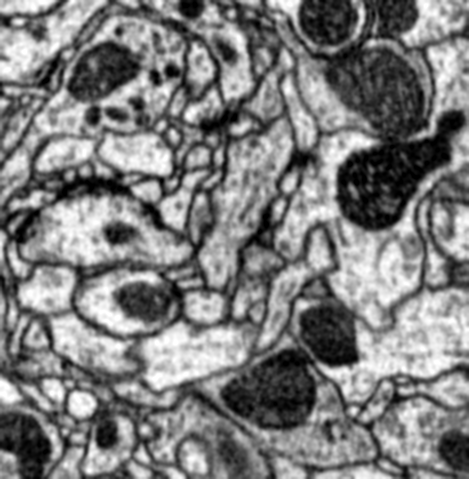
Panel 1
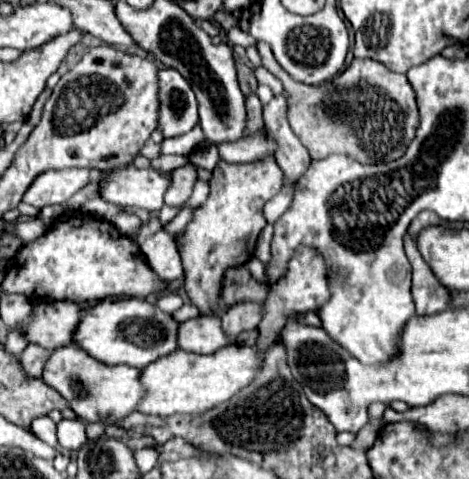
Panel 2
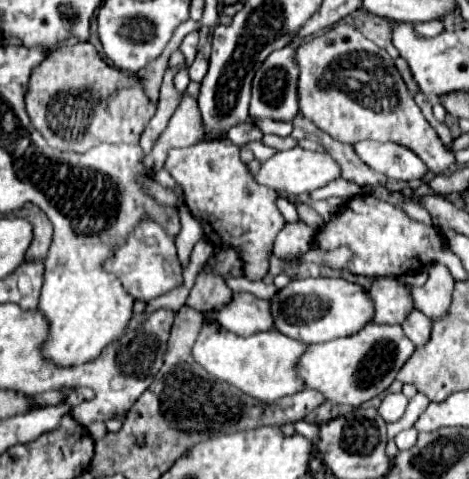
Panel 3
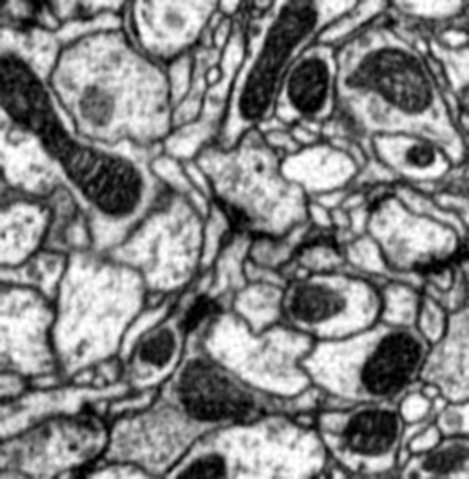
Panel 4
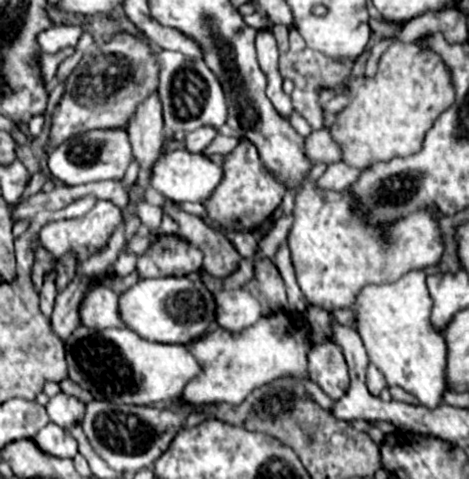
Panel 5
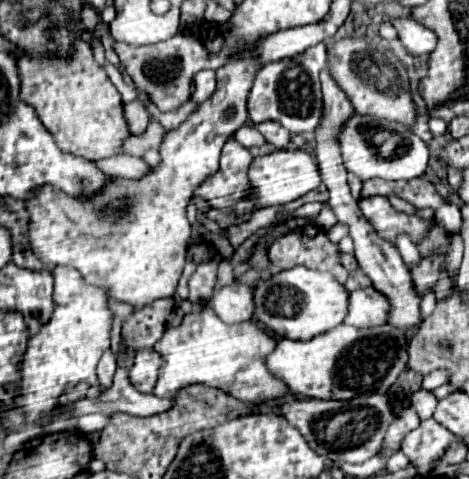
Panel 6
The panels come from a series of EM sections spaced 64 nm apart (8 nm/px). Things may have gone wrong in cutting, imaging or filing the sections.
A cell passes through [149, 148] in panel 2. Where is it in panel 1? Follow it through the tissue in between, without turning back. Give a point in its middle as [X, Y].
[180, 101]

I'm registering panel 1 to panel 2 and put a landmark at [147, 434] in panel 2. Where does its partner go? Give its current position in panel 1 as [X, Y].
[157, 403]

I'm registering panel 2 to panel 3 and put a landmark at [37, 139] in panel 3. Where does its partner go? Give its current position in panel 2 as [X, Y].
[413, 150]

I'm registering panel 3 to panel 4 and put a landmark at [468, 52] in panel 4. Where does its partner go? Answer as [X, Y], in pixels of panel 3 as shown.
[435, 50]

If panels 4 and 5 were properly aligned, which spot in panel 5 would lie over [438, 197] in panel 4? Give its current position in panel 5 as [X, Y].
[57, 196]

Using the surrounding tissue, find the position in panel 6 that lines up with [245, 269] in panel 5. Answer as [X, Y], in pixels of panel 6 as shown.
[232, 264]

